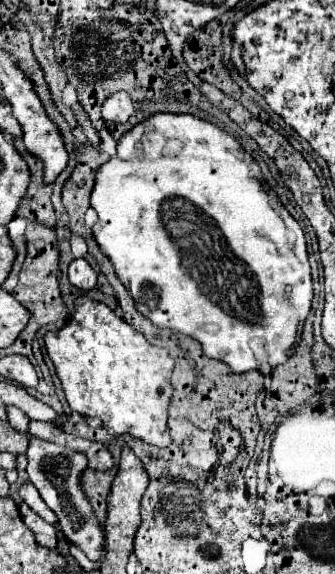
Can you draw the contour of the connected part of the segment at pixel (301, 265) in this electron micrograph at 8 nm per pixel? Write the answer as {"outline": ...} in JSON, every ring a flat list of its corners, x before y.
{"outline":[[158,113,148,117,146,121,138,123,134,129,122,135,122,139,118,141,118,153,100,167,96,175,96,185,92,189,92,209,98,215,98,221,92,227,96,243,100,245,102,253,112,261,116,277,124,283,124,287,132,295,136,309,156,327,174,329,188,337,194,337,202,345,202,351,208,357,224,361,232,373,246,373,252,369,260,369,262,363,278,367,292,357,296,345,300,343,304,321,312,305,312,277,310,277,304,233,298,221,282,205,280,207,276,205,272,191,266,191,262,187,258,163,252,159,250,153,246,153,240,147,240,143,232,135,194,115]]}

